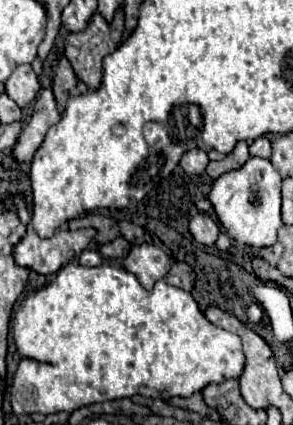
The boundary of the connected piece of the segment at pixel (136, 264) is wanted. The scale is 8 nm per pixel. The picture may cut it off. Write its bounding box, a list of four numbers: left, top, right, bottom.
[123,243,173,289]

